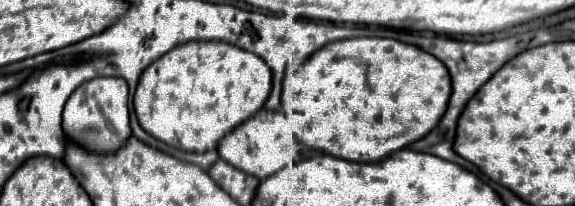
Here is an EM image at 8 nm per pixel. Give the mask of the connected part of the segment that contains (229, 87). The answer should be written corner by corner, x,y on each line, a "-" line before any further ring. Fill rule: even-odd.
190,41
188,45
180,45
180,49
166,53
144,71
144,77
140,77
140,85
134,93
134,111
140,127
162,143
190,153
206,153
218,149
218,143
228,133
254,117
270,97
270,89
272,71
258,55
220,41

